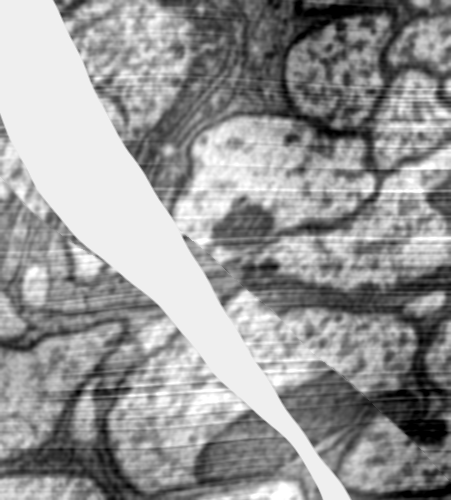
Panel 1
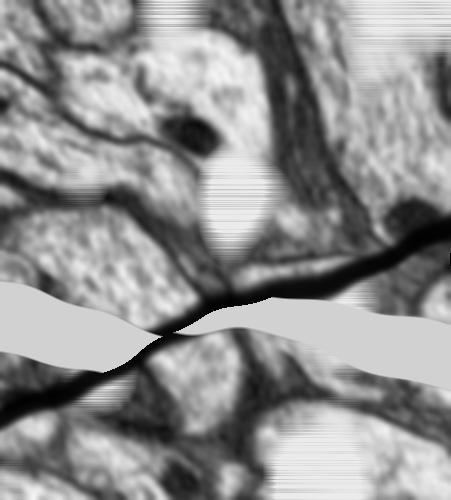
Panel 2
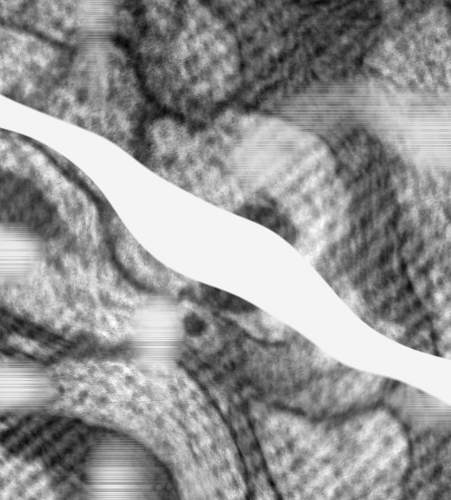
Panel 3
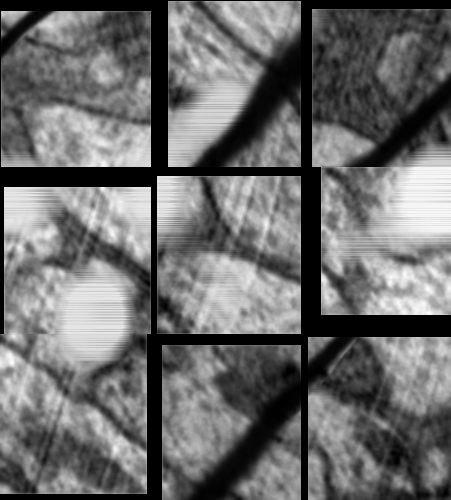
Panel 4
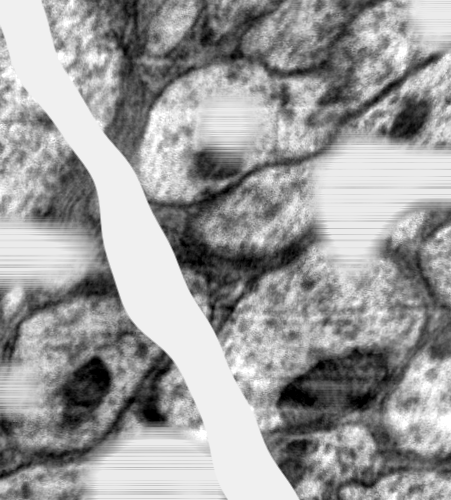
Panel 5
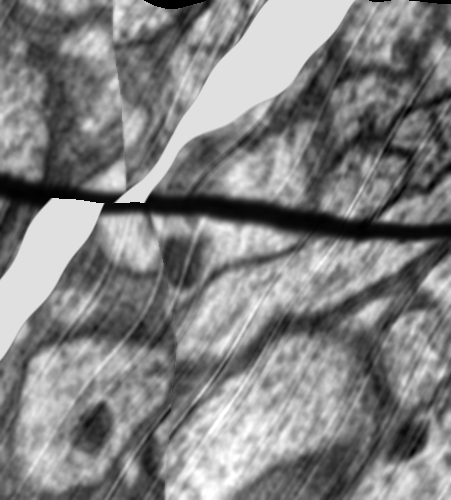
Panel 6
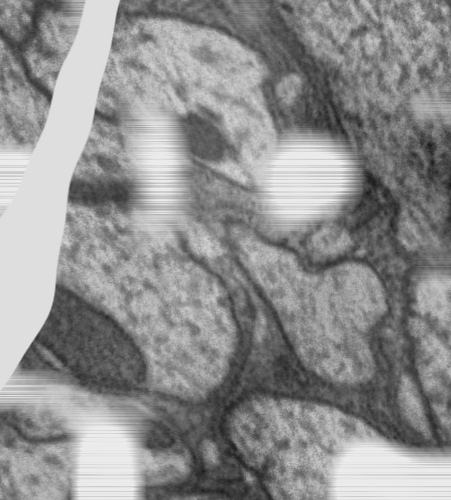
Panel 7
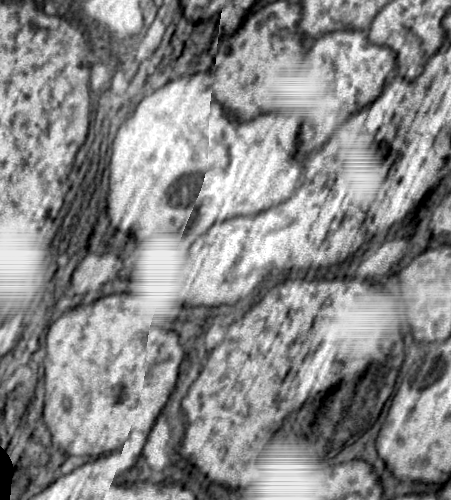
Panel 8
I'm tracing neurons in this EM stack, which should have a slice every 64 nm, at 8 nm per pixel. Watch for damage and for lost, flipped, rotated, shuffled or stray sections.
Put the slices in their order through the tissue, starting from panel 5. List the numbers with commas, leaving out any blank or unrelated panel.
5, 6, 8, 2, 4, 3, 1, 7

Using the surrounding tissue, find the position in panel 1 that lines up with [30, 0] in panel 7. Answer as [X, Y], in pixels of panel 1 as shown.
[377, 126]

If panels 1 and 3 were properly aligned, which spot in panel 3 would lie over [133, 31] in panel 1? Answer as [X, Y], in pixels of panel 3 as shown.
[405, 52]

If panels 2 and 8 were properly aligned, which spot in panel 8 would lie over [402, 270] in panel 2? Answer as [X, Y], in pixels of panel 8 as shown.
[4, 398]

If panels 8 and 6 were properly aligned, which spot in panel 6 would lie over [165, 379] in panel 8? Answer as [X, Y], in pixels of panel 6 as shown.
[156, 391]

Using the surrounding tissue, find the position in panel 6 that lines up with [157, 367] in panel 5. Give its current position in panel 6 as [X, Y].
[157, 416]

